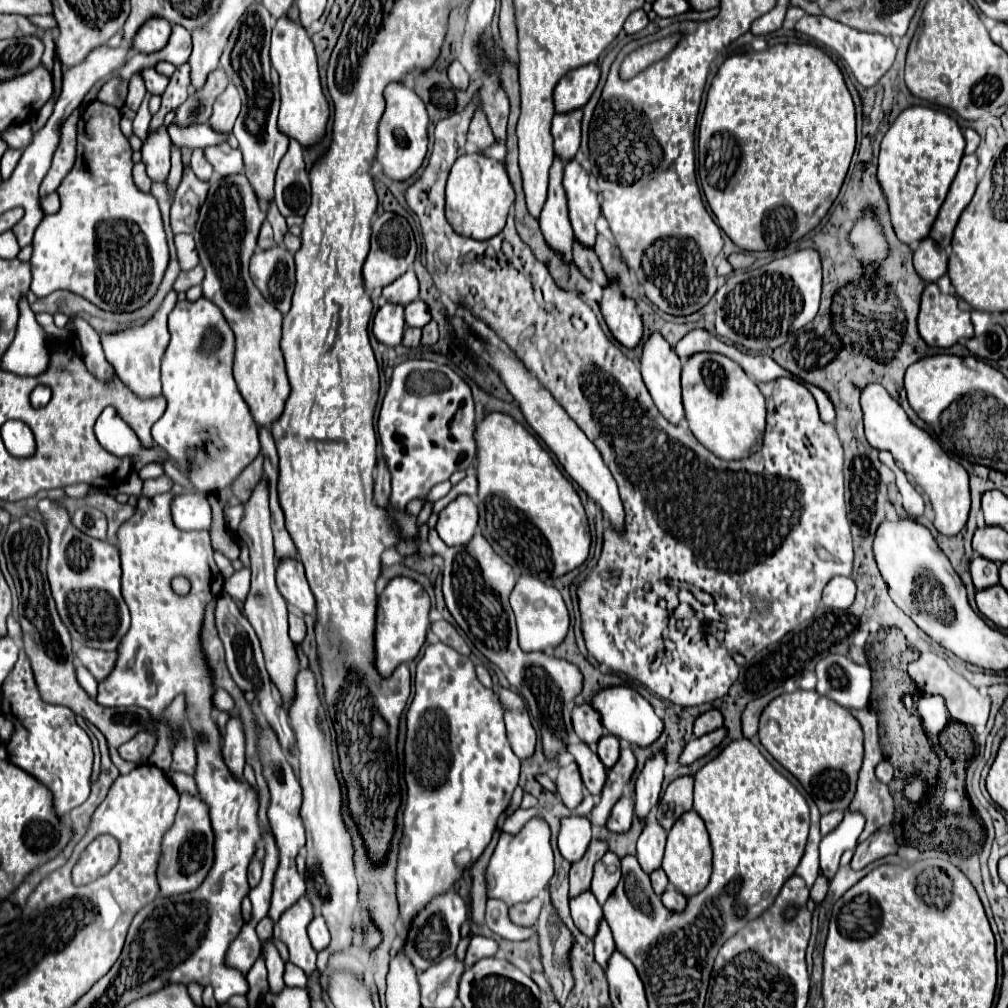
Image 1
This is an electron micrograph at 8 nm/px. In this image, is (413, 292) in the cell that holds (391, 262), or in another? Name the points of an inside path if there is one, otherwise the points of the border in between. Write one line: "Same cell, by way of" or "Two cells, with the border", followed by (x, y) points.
Two cells, with the border (380, 291), (385, 286), (391, 284), (391, 282), (397, 280), (399, 276), (406, 274), (407, 270), (412, 269)

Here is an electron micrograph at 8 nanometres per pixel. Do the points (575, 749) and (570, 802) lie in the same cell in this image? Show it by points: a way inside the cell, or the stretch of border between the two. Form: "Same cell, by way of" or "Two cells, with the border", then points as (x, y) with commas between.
Two cells, with the border (572, 759), (576, 761), (576, 765), (578, 765), (579, 767), (583, 779), (584, 789)

